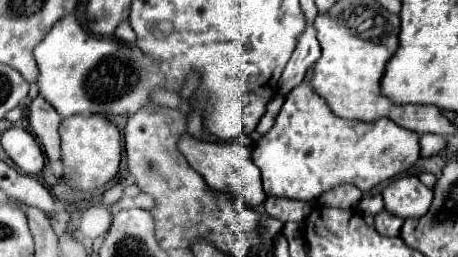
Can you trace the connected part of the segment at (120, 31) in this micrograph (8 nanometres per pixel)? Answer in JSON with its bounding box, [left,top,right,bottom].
[115,21,135,43]

